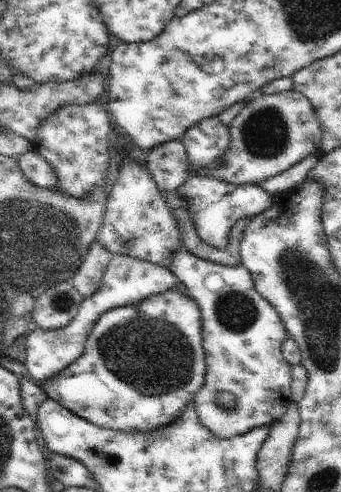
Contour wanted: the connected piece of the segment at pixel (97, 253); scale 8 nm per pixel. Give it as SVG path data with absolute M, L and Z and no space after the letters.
M94 240L91 243L83 264L79 267L77 274L70 280L84 299L93 297L99 291L103 273L109 265L111 257L114 257L114 255L107 253L105 247L99 241Z

